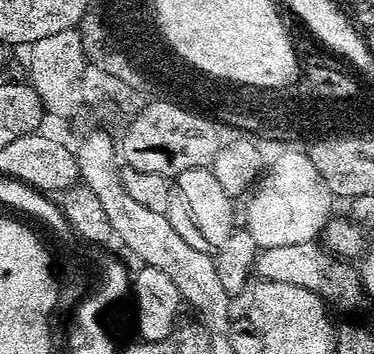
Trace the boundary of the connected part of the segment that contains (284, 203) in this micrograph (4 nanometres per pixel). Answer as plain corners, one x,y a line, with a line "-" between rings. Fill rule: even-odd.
304,150
284,152
280,157
277,155
271,161
264,187
252,190
246,203
246,231
254,237
256,247
260,250
316,240
324,232
334,212
332,191

